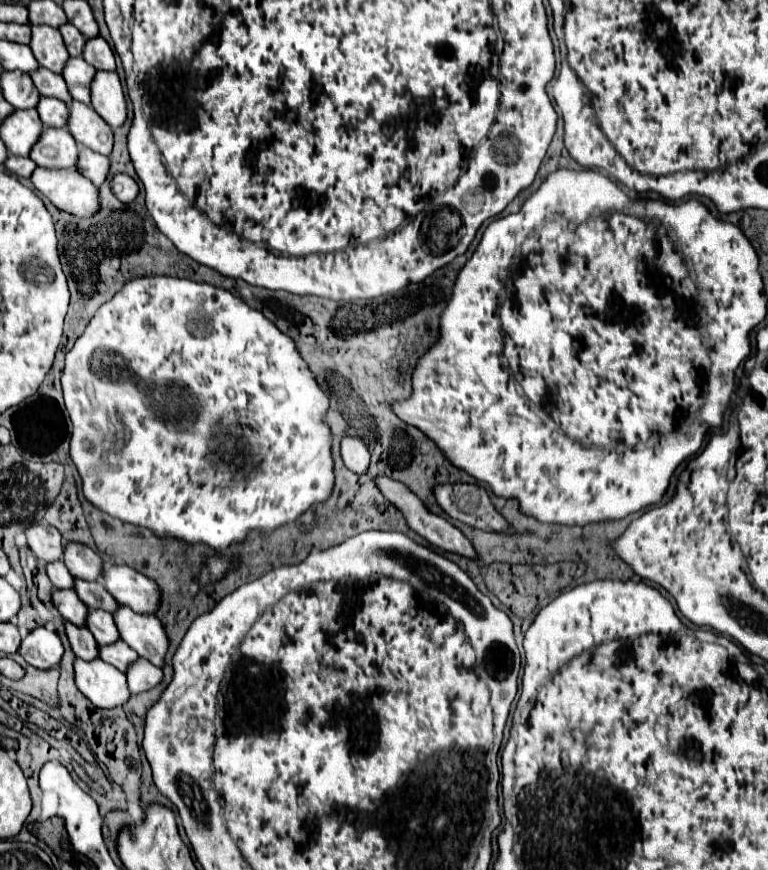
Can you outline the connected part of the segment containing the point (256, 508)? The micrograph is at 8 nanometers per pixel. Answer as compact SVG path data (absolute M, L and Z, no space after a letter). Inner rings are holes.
M145 276L131 280L125 288L113 296L107 304L103 304L83 336L75 342L75 346L65 356L65 370L61 376L61 386L67 412L73 422L73 436L125 436L125 442L119 440L119 452L115 460L107 468L99 470L99 474L81 474L83 494L97 508L115 516L123 522L131 522L143 528L151 528L157 536L173 536L187 542L205 542L215 550L225 550L233 542L241 542L247 538L251 530L271 532L281 524L293 522L299 514L311 508L313 502L325 500L333 490L333 458L331 458L331 436L329 428L323 424L323 416L329 408L327 392L319 388L315 376L309 372L305 360L295 350L295 344L289 336L277 330L273 322L269 322L261 312L249 308L241 298L235 298L231 292L213 288L209 284L197 284L181 278L167 276ZM231 430L237 436L237 456L239 464L229 464L229 454L223 454L223 442L213 442L215 448L209 450L207 440L199 440L195 436L225 436Z

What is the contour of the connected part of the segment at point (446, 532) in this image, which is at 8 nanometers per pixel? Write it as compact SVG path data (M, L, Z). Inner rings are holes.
M375 476L373 482L375 482L375 486L381 490L381 494L383 494L389 502L393 502L393 504L403 512L403 516L407 518L409 528L413 528L413 530L415 530L417 534L421 534L425 540L429 540L431 544L435 544L437 548L443 548L443 550L447 550L447 552L455 552L455 554L461 554L461 556L471 558L471 560L477 560L477 558L479 558L477 550L473 548L473 544L469 544L469 540L463 536L463 532L457 530L453 524L449 524L445 518L441 518L441 516L437 516L437 514L431 514L431 512L423 506L423 502L421 502L407 486L403 486L401 482L397 482L397 480L393 480L393 478L387 478L387 476Z

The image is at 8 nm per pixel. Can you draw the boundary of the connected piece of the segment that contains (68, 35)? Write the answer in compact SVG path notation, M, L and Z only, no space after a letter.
M69 22L63 24L63 26L59 28L59 32L61 32L63 40L65 40L65 46L67 46L69 56L81 56L83 44L85 44L85 38L81 36L81 32L79 32L73 24L69 24Z

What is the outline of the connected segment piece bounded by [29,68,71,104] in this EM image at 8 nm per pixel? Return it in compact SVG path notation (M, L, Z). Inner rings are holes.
M37 68L33 72L29 72L33 84L37 86L39 94L41 96L51 96L51 98L59 98L63 100L65 104L71 102L71 96L67 92L67 84L63 80L61 74L55 74L55 72L49 72L47 68Z

